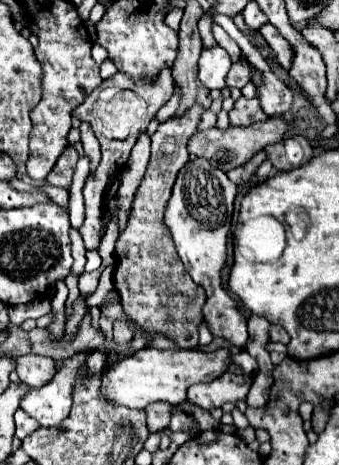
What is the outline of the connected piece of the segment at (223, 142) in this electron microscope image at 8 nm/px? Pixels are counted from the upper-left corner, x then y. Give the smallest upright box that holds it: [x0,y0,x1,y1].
[187,117,289,173]

